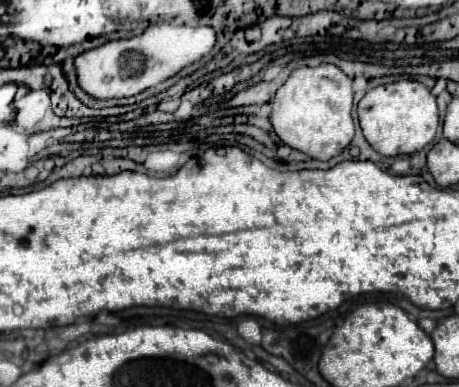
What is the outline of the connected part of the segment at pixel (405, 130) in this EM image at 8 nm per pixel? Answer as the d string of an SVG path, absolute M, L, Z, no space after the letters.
M402 79L368 91L358 103L358 121L370 147L386 157L412 155L422 151L436 135L438 107L436 97L420 81Z

